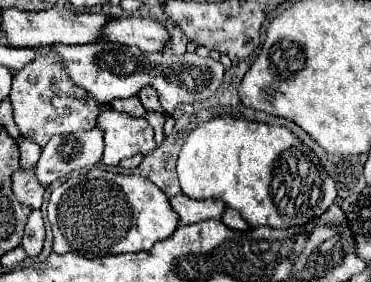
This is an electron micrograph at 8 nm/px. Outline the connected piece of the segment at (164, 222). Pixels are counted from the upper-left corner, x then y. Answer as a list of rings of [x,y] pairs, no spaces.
[[[103,169],[73,173],[51,191],[49,223],[53,229],[55,253],[77,253],[87,259],[117,253],[149,251],[153,243],[167,239],[179,225],[169,197],[139,175],[119,175]]]

